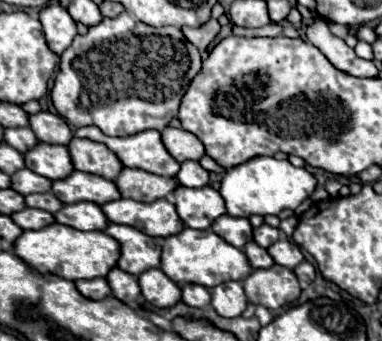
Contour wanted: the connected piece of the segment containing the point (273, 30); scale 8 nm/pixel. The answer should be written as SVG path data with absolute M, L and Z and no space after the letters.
M270 23L262 28L247 29L232 24L232 32L243 37L276 37L283 35L283 28L278 23Z

